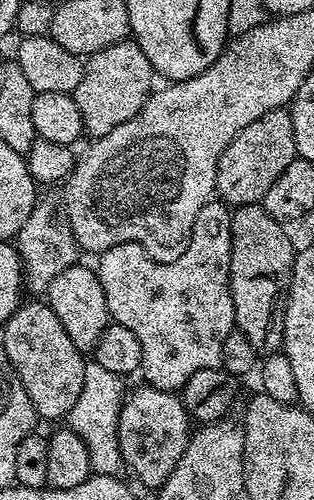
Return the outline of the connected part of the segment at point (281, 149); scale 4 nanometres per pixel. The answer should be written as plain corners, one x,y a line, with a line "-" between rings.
290,109
265,112
265,116
253,120
253,124
245,124
245,128
241,128
241,132
237,132
221,152
215,177
218,197
231,208
262,203
265,192
273,188
277,176
289,168
296,156

